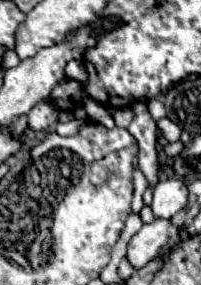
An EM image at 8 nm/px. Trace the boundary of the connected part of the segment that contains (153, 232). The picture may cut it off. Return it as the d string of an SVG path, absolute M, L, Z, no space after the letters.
M155 219L149 225L143 225L137 235L127 245L127 259L129 263L139 269L147 265L153 257L157 257L159 249L167 243L171 233L171 223L165 219Z

